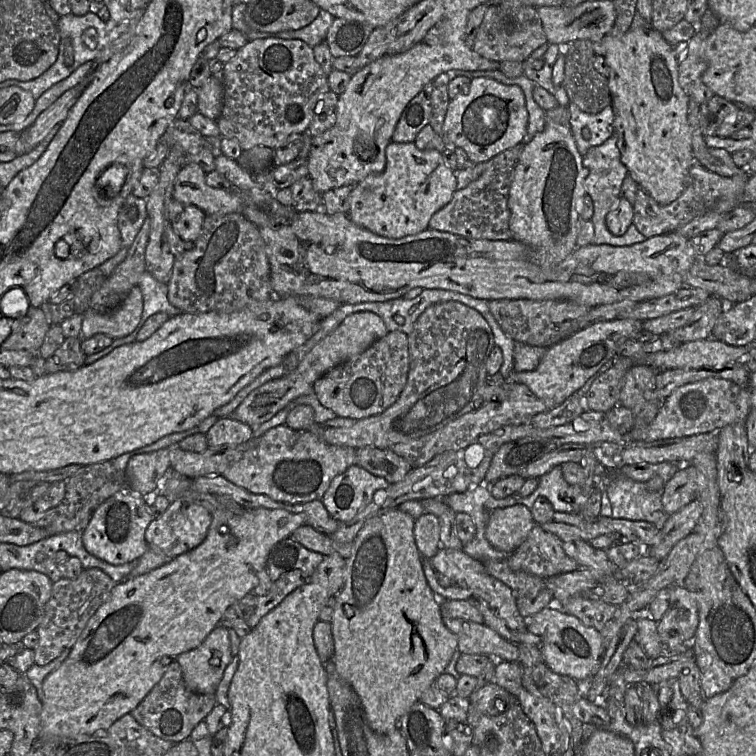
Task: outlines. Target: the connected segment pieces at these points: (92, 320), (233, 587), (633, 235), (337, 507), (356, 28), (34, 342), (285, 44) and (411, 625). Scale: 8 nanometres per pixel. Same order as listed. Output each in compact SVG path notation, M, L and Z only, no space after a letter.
M140 288L131 289L124 301L110 312L91 309L83 315L81 338L87 339L95 334L105 334L113 339L131 334L141 320L143 296Z
M171 470L157 493L164 495L170 502L180 499L206 508L212 515L207 535L193 550L157 569L125 579L114 586L109 598L89 619L69 656L42 683L44 693L39 737L43 740L72 741L91 735L98 730L108 729L116 720L134 710L177 656L200 646L218 625L227 608L253 592L259 583L259 573L266 569L272 547L306 524L304 513L292 513L284 509L257 508L233 513L215 495L196 491L192 479Z
M613 133L604 143L590 148L586 154L582 156L583 165L589 171L585 179L585 191L593 202L594 210L590 221L594 227L592 243L596 245L608 244L612 246L629 246L643 242L647 239L637 230L633 223L629 226L626 233L621 236L613 235L607 229L605 224L605 217L607 213L614 207L621 197L622 182L628 175L626 166L621 162L620 152L617 148L616 142L617 136L615 133Z
M352 465L332 480L321 501L333 519L348 522L373 501L377 491L389 486L384 478Z
M335 18L327 32L325 42L333 58L357 56L374 29L367 23Z
M30 306L24 317L15 319L14 331L1 346L7 350L27 350L33 354L38 354L50 326L41 307Z
M268 37L249 41L223 65L223 106L216 123L221 137L235 139L243 151L255 146L273 150L291 134L307 132L322 98L330 91L313 48L300 39Z
M398 507L368 520L358 532L353 542L351 555L346 559L341 585L334 595L336 604L331 621L334 639L334 655L332 660L339 676L348 683L358 695L364 708L368 725L375 733L381 735L388 734L398 727L402 717L415 703L420 701L424 691L435 683L441 674L445 673L445 669L450 663L454 653L458 650L458 637L444 624L440 599L432 591L426 580L422 566L422 557L414 537L414 526L415 519L406 512L401 511Z

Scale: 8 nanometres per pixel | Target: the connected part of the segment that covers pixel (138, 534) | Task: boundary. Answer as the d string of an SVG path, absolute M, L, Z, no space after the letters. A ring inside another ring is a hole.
M130 489L120 490L93 512L82 535L84 548L91 555L112 565L122 565L139 559L148 549L145 530L154 519L148 496L135 494Z

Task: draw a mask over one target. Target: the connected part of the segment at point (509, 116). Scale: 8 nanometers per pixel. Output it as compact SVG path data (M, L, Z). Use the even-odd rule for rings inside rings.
M472 78L466 93L450 100L443 124L443 137L448 144L463 148L474 163L487 162L501 152L522 143L528 125L523 90L497 80Z

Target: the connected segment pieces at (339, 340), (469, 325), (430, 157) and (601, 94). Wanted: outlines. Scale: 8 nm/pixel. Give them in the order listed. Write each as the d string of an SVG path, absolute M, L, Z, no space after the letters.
M357 312L349 315L330 335L306 353L294 371L281 378L268 381L251 391L235 409L231 417L252 428L267 422L294 399L314 392L314 382L327 371L357 357L388 332L383 320L375 313Z
M446 301L428 307L414 324L408 335L410 369L405 388L398 399L382 413L362 418L336 417L314 424L310 429L328 444L361 447L390 448L393 445L419 438L443 428L460 416L482 405L481 388L488 375L487 361L495 346L492 329L477 310L456 301Z
M391 141L386 147L384 171L355 185L347 215L356 225L377 235L399 239L429 229L432 216L452 200L456 190L455 171L446 165L438 150L420 150L414 142Z
M588 39L575 40L559 45L560 54L565 55L564 79L561 86L569 102L581 111L597 114L611 105L608 78L598 73L594 66L593 42Z

